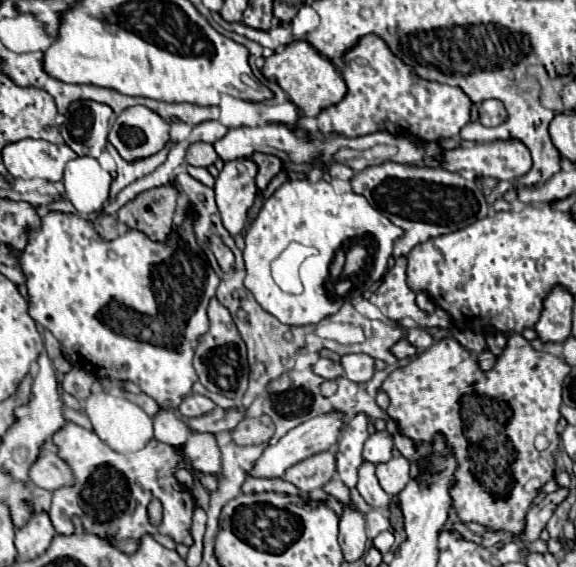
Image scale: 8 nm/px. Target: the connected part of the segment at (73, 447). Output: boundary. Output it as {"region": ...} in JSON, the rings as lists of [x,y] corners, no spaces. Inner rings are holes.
{"region":[[[73,422],[59,432],[55,432],[53,442],[59,446],[59,456],[69,462],[75,484],[69,488],[59,488],[53,492],[53,504],[49,510],[49,518],[57,534],[71,536],[75,532],[73,518],[79,518],[85,532],[115,532],[119,526],[125,526],[137,514],[137,546],[141,536],[145,534],[165,534],[175,540],[175,544],[193,544],[191,536],[191,518],[193,518],[193,496],[181,486],[175,478],[175,466],[181,460],[177,448],[151,440],[143,450],[131,454],[119,454],[111,450],[101,438],[85,430]],[[151,498],[159,498],[163,504],[163,520],[161,524],[151,524],[147,516],[147,506]]]}

